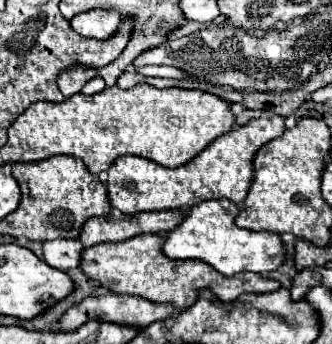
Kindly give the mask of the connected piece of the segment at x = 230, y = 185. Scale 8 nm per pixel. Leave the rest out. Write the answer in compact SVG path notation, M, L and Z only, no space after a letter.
M264 111L262 117L252 119L248 125L232 129L230 133L214 139L200 155L196 155L190 163L168 169L158 163L152 163L142 157L120 157L108 169L108 199L112 207L120 209L124 215L134 215L142 211L162 211L162 209L178 209L188 211L204 199L230 199L238 205L244 203L248 189L252 185L254 169L254 153L266 145L268 141L280 137L286 131L284 117L272 111Z

